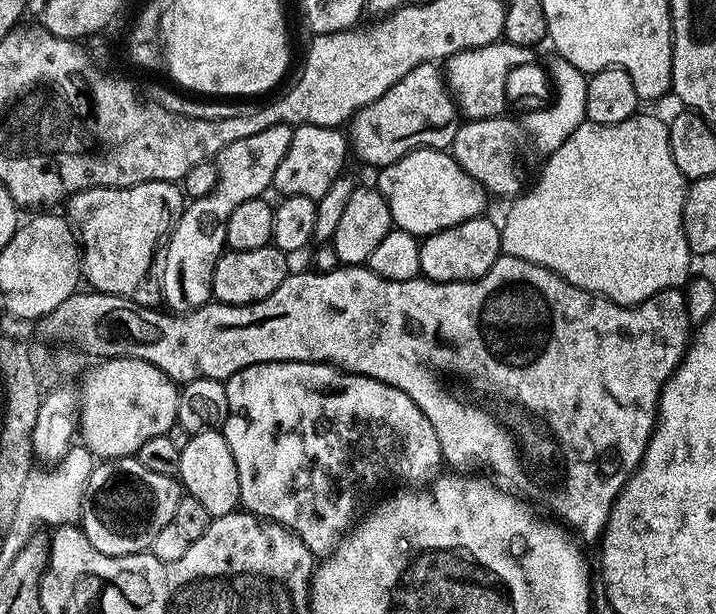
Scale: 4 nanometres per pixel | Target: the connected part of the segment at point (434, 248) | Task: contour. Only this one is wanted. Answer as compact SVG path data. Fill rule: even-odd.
M488 218L467 220L420 240L420 276L439 284L457 284L460 280L481 280L501 256L500 229Z

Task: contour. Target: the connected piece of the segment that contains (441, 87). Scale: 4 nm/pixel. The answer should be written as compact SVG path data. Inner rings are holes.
M435 63L419 64L386 94L365 108L360 108L350 121L350 148L368 164L383 166L401 160L416 148L451 149L458 127L458 109L447 87L445 77Z

